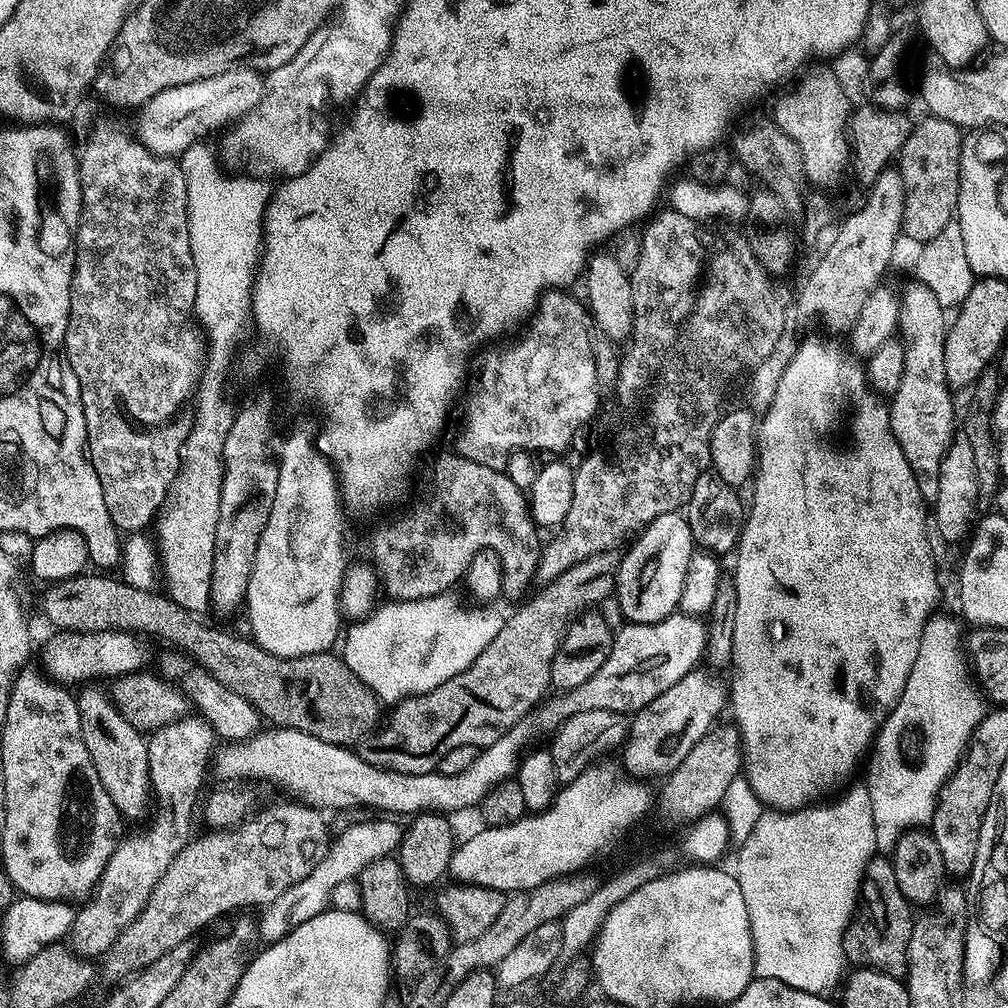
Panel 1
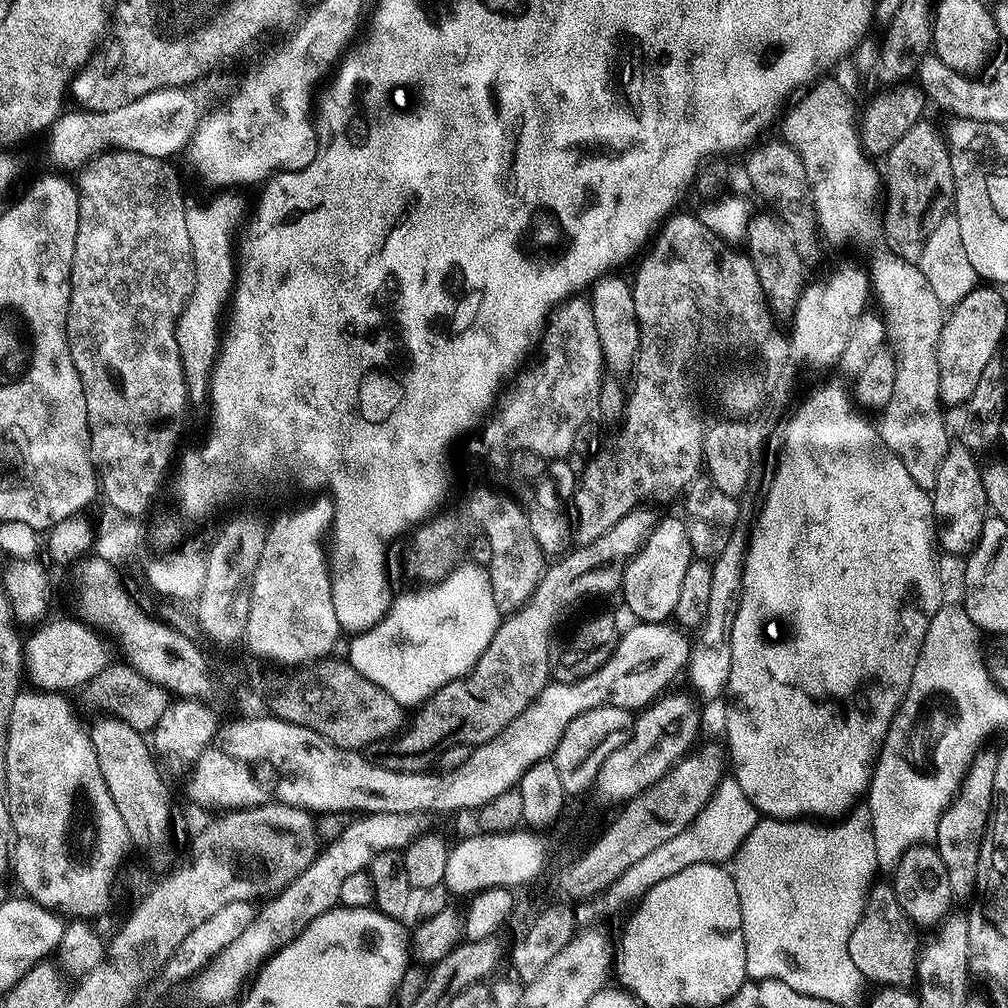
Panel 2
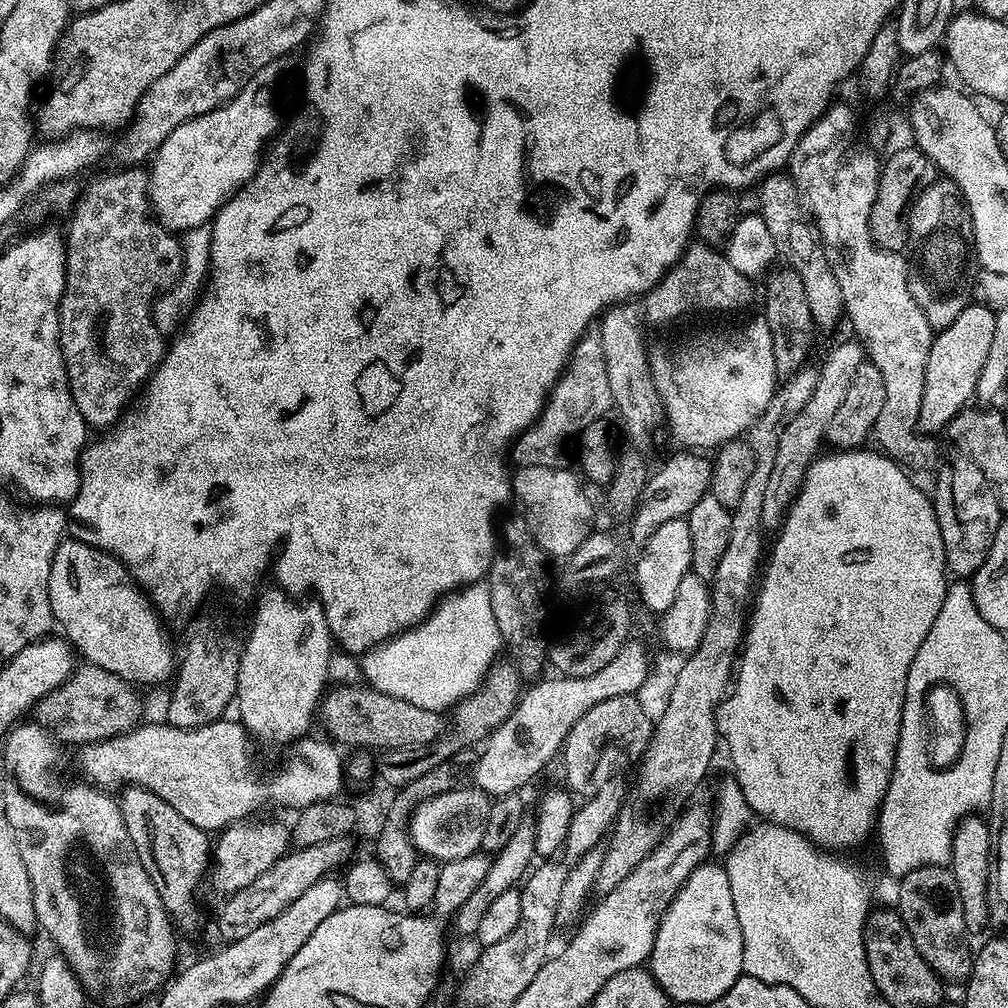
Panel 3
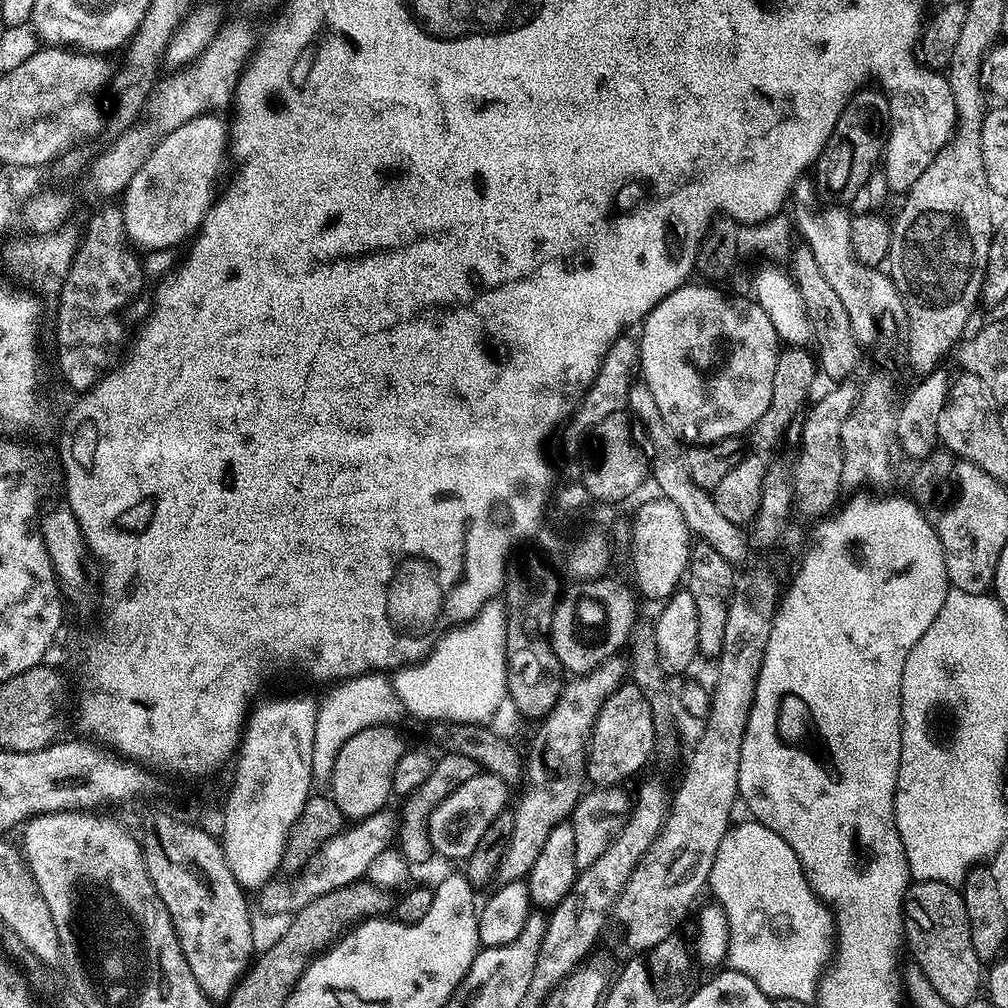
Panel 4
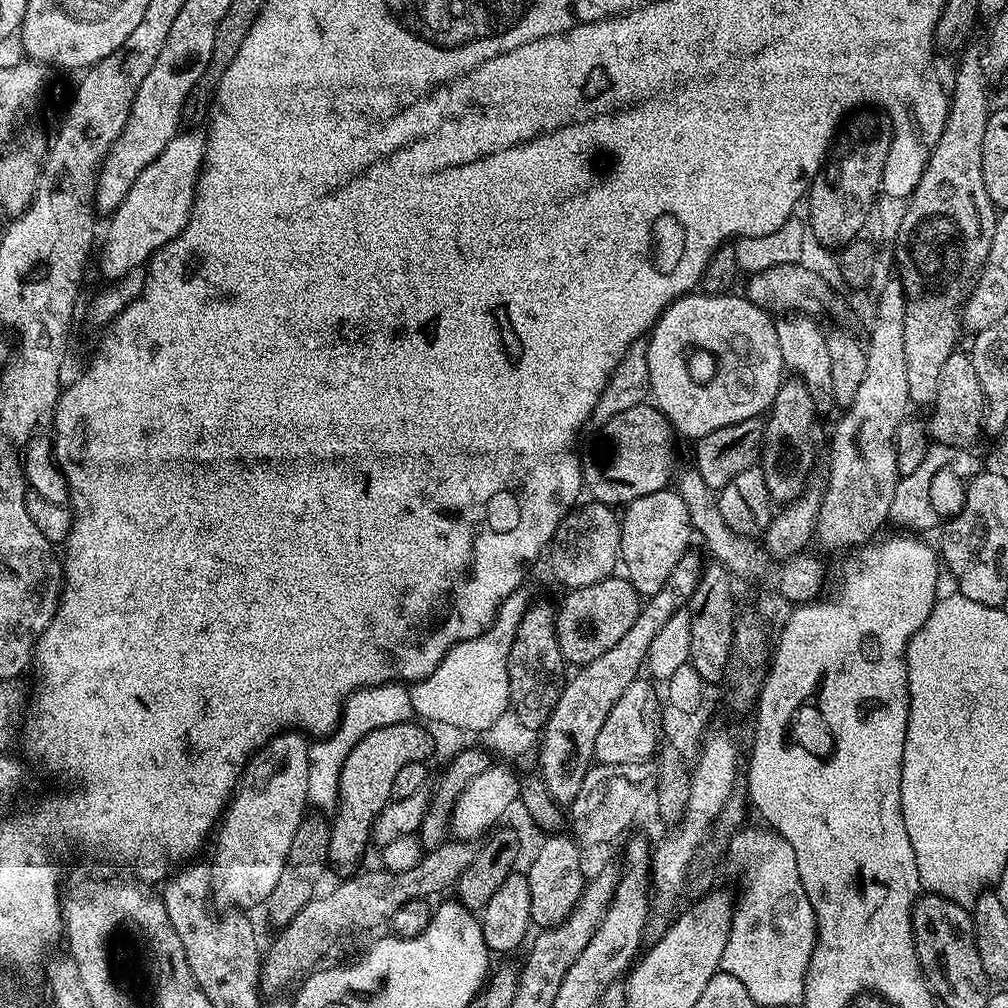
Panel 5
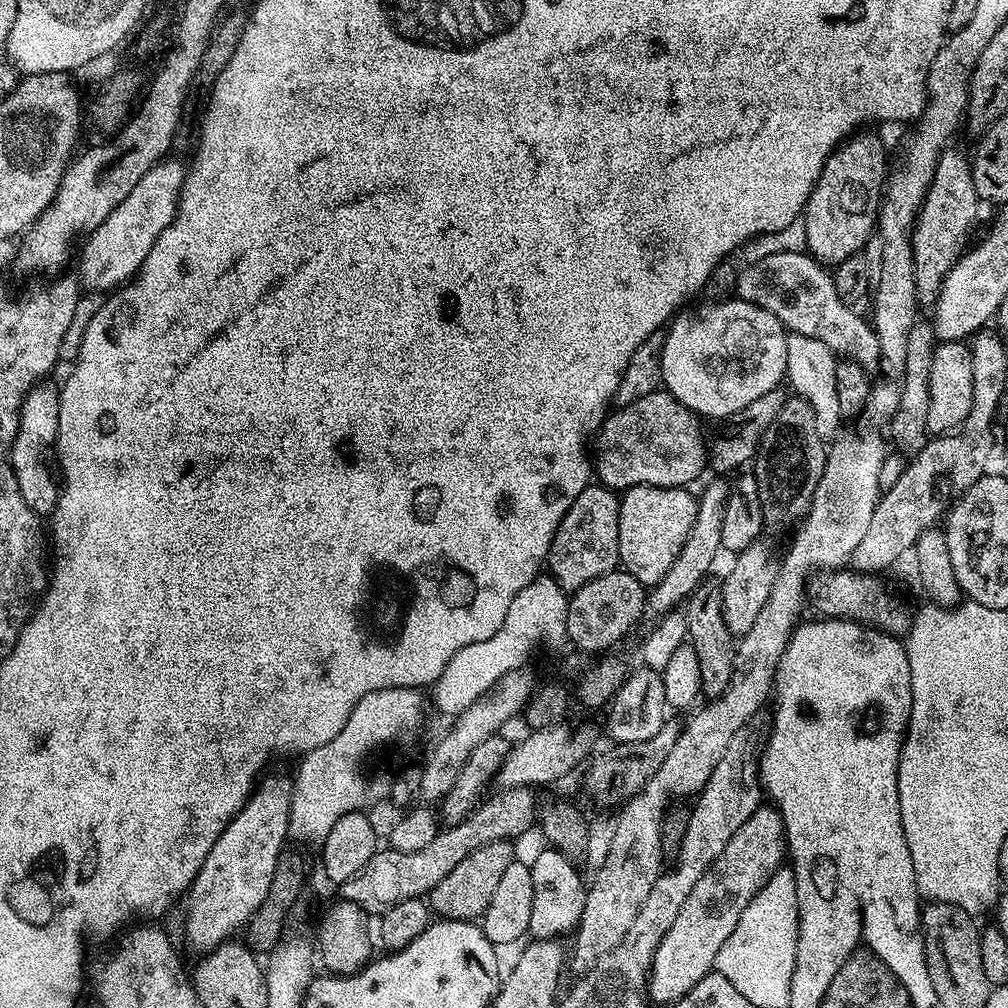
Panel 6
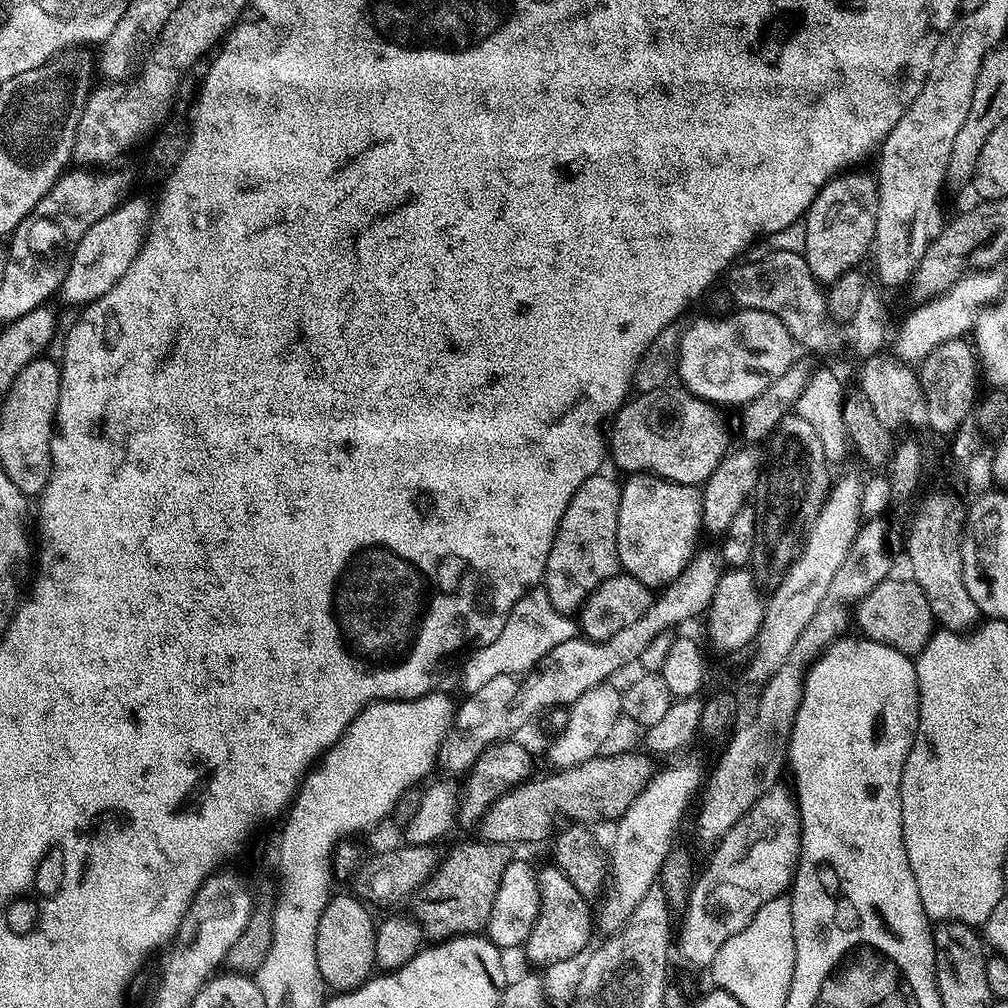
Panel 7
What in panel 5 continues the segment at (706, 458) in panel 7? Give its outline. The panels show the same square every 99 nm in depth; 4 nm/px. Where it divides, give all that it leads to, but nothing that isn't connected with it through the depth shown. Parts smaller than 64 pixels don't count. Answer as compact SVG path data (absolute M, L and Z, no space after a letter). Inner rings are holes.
M645 402L638 406L630 406L630 410L622 410L608 424L603 425L604 452L612 465L608 468L608 476L591 476L586 480L586 492L598 504L611 504L613 506L627 506L632 500L642 498L646 494L663 492L669 487L668 479L673 479L676 468L676 440L672 423L668 421L655 403Z

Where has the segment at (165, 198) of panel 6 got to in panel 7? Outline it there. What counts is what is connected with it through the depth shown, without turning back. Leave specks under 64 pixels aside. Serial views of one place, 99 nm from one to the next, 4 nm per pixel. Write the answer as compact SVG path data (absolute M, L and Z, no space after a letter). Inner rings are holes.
M131 198L106 214L106 218L94 222L90 230L82 234L82 242L78 242L74 250L70 270L66 270L66 278L60 286L59 299L64 299L68 304L87 306L102 298L102 294L106 294L106 290L110 290L110 286L114 286L114 282L118 282L118 278L122 278L122 274L130 268L130 262L144 244L144 233L148 231L149 223L150 204Z

